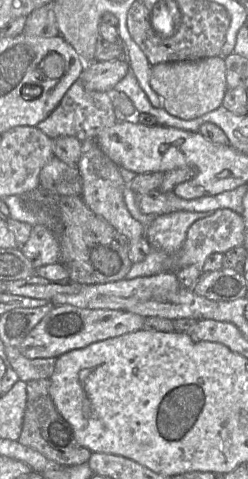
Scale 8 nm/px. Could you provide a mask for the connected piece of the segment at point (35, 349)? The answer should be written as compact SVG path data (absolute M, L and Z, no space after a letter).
M70 304L55 305L30 331L20 344L20 352L28 359L58 358L92 343L143 329L145 317L123 310L79 308Z

